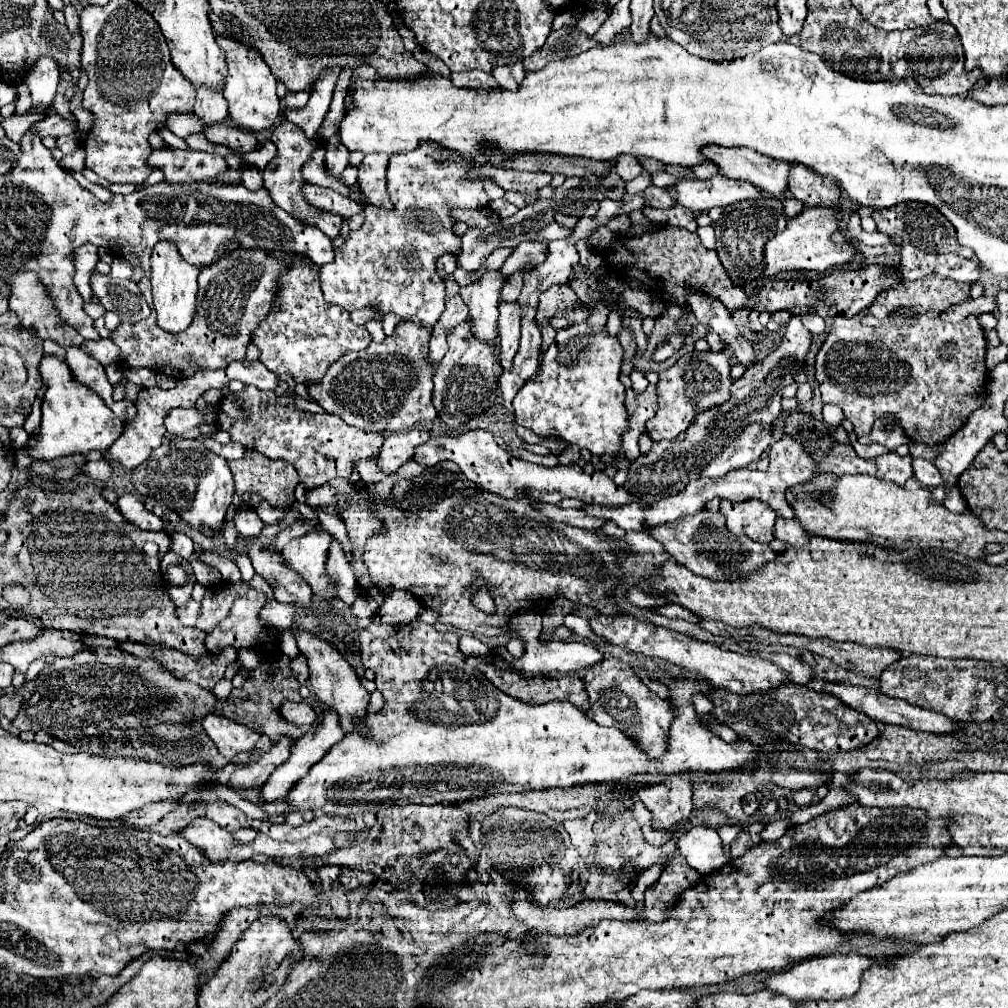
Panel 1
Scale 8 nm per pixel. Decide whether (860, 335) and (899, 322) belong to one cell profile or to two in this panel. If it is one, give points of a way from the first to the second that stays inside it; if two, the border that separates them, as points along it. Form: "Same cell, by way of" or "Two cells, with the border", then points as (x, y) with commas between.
Same cell, by way of (882, 332)

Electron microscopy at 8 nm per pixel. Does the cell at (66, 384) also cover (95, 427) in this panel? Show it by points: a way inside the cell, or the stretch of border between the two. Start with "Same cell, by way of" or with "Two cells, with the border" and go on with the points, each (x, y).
Same cell, by way of (72, 395), (88, 422)

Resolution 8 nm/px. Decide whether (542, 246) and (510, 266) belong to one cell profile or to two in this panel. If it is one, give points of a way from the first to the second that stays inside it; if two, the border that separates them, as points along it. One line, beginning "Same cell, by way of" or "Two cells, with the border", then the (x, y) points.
Same cell, by way of (521, 253)

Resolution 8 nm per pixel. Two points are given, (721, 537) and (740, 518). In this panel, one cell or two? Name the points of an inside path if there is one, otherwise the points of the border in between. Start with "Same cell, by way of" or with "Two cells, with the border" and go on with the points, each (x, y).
Two cells, with the border (719, 512), (724, 515), (726, 527), (732, 533), (747, 535), (754, 541), (768, 544)

